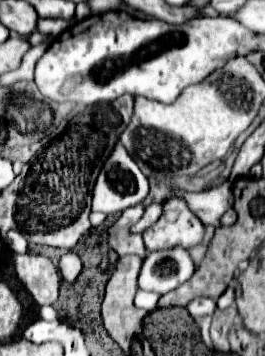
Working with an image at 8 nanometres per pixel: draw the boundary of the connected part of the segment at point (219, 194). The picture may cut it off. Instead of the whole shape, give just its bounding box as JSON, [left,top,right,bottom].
[174,180,234,228]

